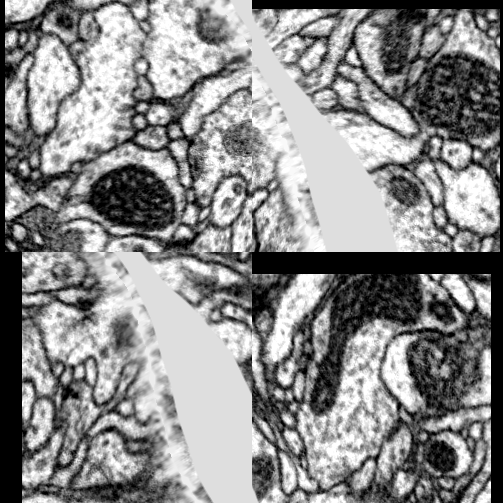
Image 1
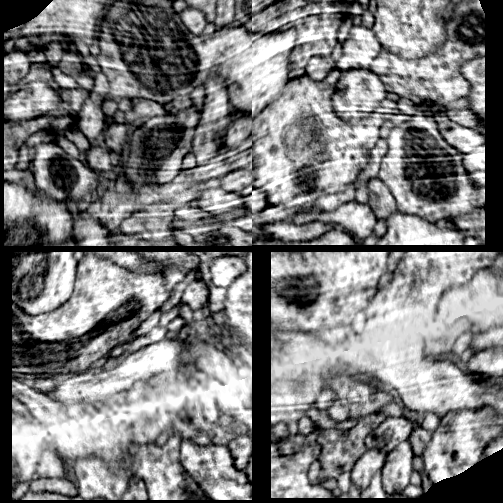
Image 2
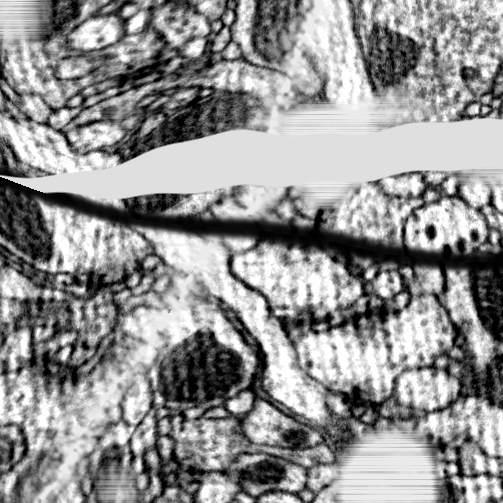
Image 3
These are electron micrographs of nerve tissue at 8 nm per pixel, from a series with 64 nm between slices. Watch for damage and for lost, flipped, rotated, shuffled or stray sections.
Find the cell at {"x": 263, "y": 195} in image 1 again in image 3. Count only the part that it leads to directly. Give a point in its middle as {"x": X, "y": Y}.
{"x": 413, "y": 185}

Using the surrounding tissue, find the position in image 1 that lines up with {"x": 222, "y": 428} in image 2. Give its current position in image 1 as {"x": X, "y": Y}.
{"x": 210, "y": 311}

